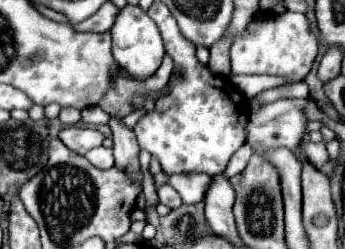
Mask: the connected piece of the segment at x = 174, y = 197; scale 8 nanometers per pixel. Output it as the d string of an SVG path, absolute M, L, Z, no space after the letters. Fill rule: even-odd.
M162 187L158 199L160 199L160 203L164 203L164 205L168 205L168 207L172 207L172 209L182 205L182 199L180 199L178 191L176 191L176 189L170 189L170 187Z

